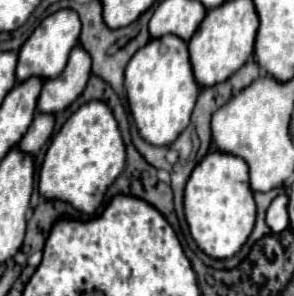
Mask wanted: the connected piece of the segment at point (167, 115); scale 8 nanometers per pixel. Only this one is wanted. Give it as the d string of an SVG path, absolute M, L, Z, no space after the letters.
M165 35L161 39L151 39L125 69L125 89L129 111L135 119L139 135L157 147L171 145L179 133L189 125L191 111L195 107L199 85L195 83L187 43L175 35Z

